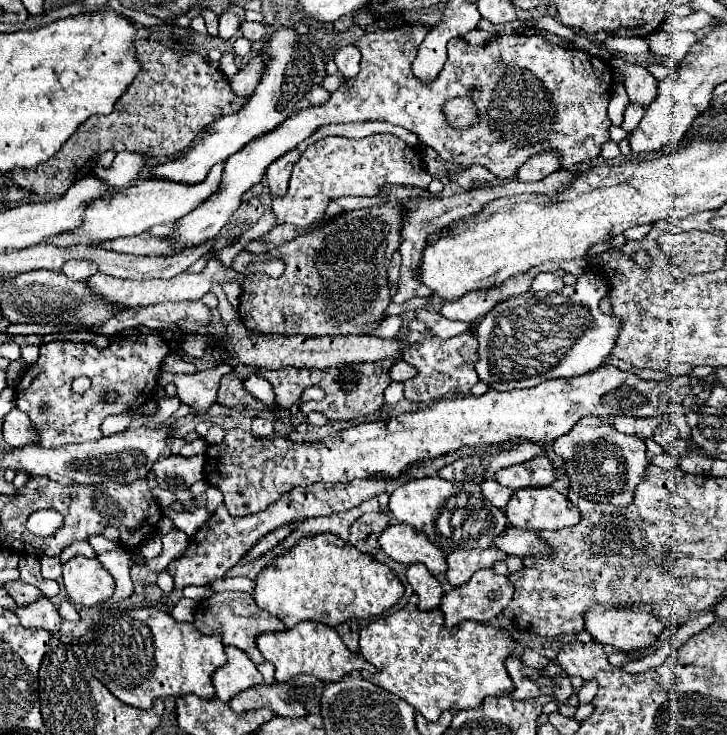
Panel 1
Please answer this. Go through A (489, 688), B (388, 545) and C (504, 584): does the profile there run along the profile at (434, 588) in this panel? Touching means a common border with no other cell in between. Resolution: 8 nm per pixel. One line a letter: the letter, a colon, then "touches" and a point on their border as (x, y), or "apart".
A: touches (428, 609)
B: touches (425, 567)
C: touches (439, 600)

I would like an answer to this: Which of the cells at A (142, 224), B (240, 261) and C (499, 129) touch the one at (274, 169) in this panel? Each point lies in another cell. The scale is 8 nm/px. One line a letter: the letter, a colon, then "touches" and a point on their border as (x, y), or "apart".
A: apart
B: apart
C: touches (273, 161)

